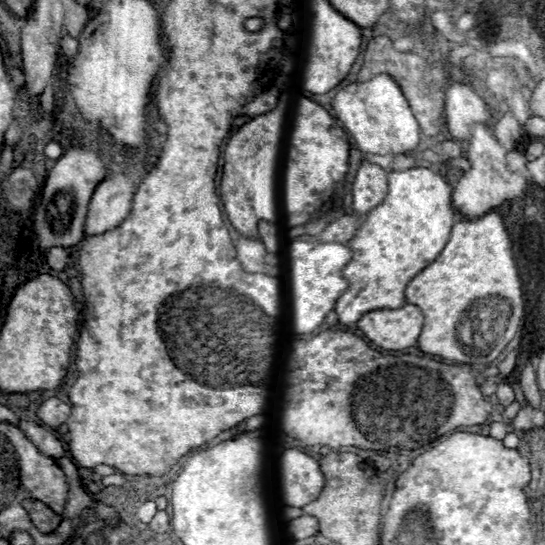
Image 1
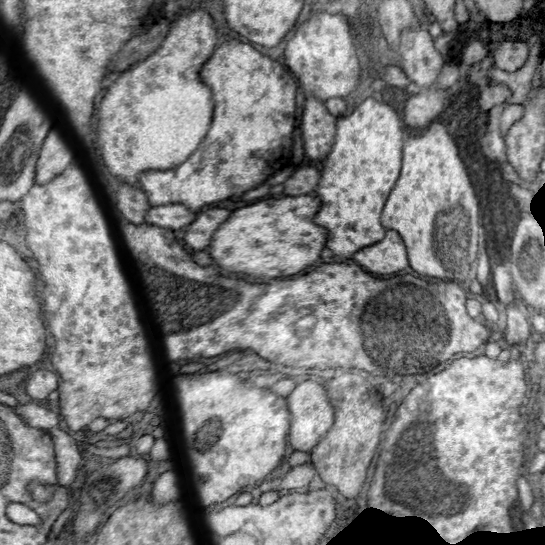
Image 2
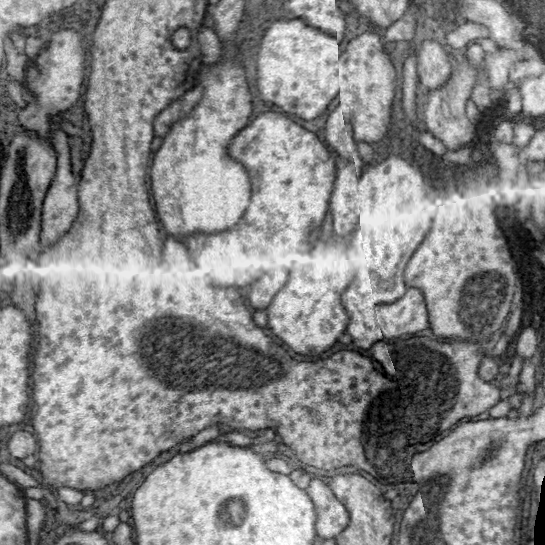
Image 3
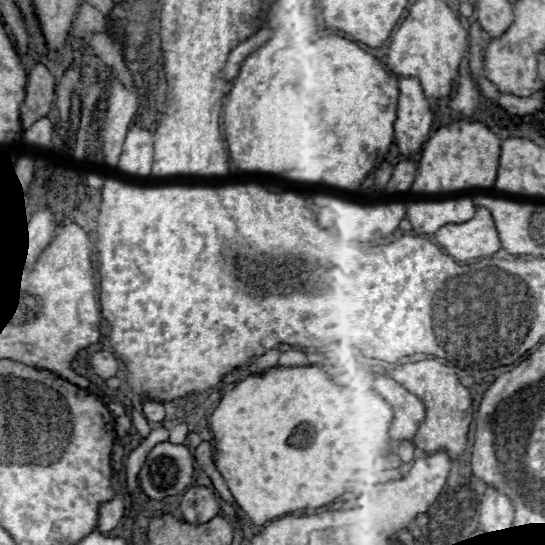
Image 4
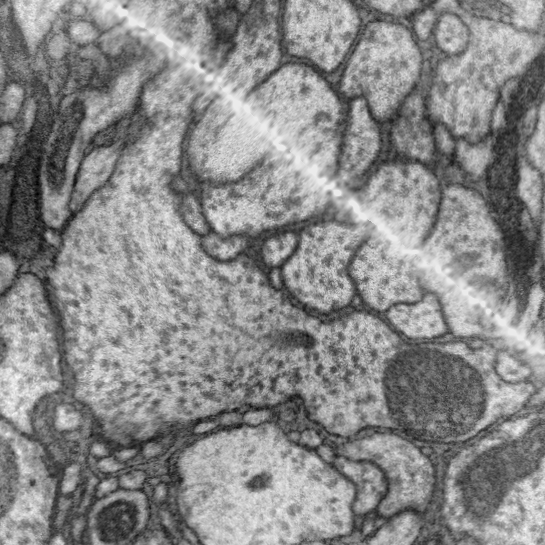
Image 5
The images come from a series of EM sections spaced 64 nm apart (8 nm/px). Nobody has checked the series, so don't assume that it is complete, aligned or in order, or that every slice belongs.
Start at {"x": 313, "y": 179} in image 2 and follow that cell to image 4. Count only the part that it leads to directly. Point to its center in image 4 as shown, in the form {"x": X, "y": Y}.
{"x": 403, "y": 175}

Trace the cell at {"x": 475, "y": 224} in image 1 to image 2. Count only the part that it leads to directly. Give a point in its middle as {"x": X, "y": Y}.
{"x": 432, "y": 206}

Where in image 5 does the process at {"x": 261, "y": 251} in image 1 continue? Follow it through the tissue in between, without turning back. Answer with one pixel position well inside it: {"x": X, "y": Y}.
{"x": 191, "y": 209}

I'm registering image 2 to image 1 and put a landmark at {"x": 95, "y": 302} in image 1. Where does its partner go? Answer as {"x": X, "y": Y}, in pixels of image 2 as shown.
{"x": 51, "y": 260}

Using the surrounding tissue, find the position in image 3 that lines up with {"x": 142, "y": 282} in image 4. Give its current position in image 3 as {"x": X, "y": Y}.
{"x": 73, "y": 371}

